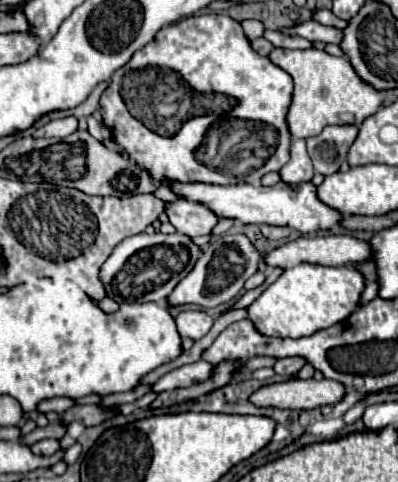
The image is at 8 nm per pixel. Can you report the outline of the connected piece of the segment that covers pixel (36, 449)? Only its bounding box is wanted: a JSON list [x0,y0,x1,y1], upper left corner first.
[31,438,59,454]

